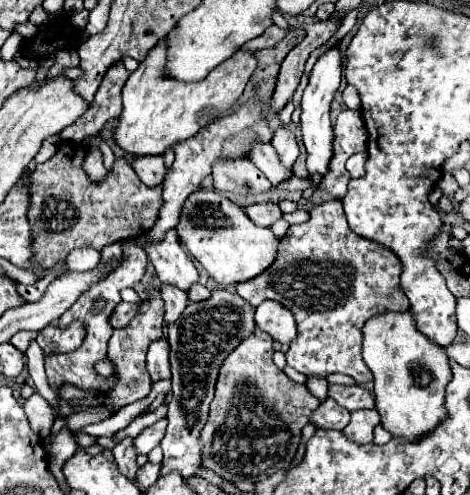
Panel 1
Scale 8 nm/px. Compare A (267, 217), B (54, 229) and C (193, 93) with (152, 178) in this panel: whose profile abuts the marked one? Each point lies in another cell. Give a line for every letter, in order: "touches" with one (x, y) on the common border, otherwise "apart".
A: apart
B: touches (142, 181)
C: touches (148, 155)

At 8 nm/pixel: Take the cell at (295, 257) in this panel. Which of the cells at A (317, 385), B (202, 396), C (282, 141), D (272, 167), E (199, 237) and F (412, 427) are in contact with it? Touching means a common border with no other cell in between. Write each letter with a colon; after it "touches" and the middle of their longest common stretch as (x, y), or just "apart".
A: touches (316, 376)
B: touches (245, 300)
C: apart
D: apart
E: touches (266, 269)
F: touches (362, 338)

